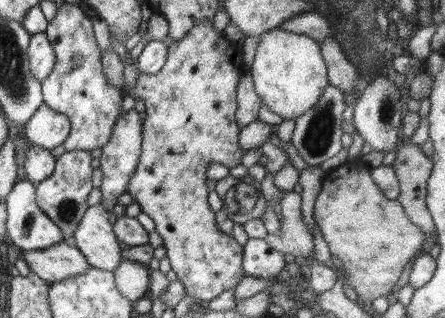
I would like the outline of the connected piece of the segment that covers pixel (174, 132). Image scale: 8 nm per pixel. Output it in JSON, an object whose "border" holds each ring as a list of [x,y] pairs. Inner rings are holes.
{"border":[[[212,19],[198,21],[183,39],[168,47],[165,65],[157,75],[141,74],[134,88],[136,99],[145,102],[147,117],[142,127],[142,152],[126,192],[141,206],[155,223],[163,238],[166,255],[177,279],[184,285],[186,295],[211,301],[224,291],[234,289],[244,276],[242,246],[233,235],[219,230],[215,213],[208,203],[206,171],[210,163],[217,162],[233,168],[241,164],[245,152],[239,144],[241,128],[236,122],[237,87],[247,73],[241,44],[228,40],[225,34],[213,28]]]}

